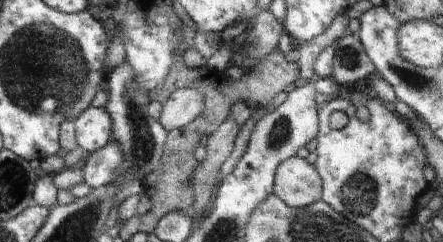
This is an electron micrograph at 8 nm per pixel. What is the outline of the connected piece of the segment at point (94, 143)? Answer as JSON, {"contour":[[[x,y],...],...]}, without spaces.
{"contour":[[[91,107],[77,121],[78,140],[86,155],[105,149],[114,138],[114,121],[107,107]]]}

